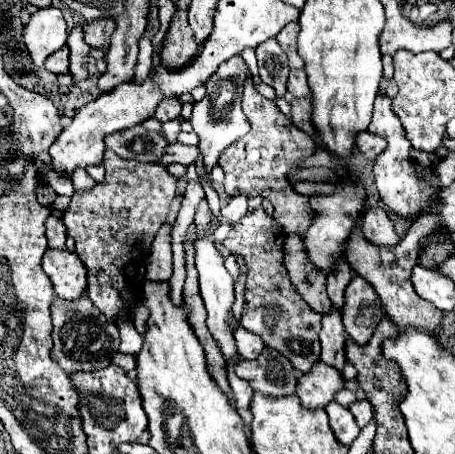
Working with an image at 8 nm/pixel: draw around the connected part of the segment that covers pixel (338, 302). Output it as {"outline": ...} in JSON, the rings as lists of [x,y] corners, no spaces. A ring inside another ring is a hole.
{"outline":[[[339,261],[335,271],[337,273],[327,277],[327,295],[329,295],[331,303],[333,303],[333,307],[337,311],[341,311],[343,309],[343,293],[345,293],[347,283],[351,281],[351,267],[349,267],[349,263]]]}

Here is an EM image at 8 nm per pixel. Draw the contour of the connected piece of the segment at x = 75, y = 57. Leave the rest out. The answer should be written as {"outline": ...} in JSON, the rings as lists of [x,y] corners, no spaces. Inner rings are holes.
{"outline":[[[75,27],[69,33],[67,47],[69,47],[69,73],[73,77],[73,83],[79,83],[87,79],[87,55],[89,55],[89,45],[83,41],[81,27]]]}

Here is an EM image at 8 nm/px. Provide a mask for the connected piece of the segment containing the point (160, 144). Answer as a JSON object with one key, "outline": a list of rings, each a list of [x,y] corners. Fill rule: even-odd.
{"outline":[[[141,125],[111,133],[105,137],[105,145],[123,159],[135,159],[143,163],[159,163],[167,141],[157,131],[145,131]]]}

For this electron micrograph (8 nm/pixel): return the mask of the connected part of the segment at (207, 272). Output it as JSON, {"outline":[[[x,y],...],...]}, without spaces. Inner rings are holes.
{"outline":[[[211,227],[207,237],[205,239],[197,239],[195,241],[195,251],[197,251],[197,257],[195,257],[195,265],[199,269],[199,285],[201,285],[201,297],[205,301],[205,307],[207,307],[207,327],[215,339],[215,343],[219,345],[221,349],[221,355],[225,357],[225,361],[229,361],[235,353],[237,353],[237,347],[235,347],[235,337],[233,337],[233,327],[229,325],[229,319],[231,319],[231,307],[235,303],[235,293],[233,293],[233,279],[231,275],[227,273],[225,265],[223,265],[223,257],[219,255],[219,251],[215,249],[215,243],[213,243],[213,231],[217,229]]]}

